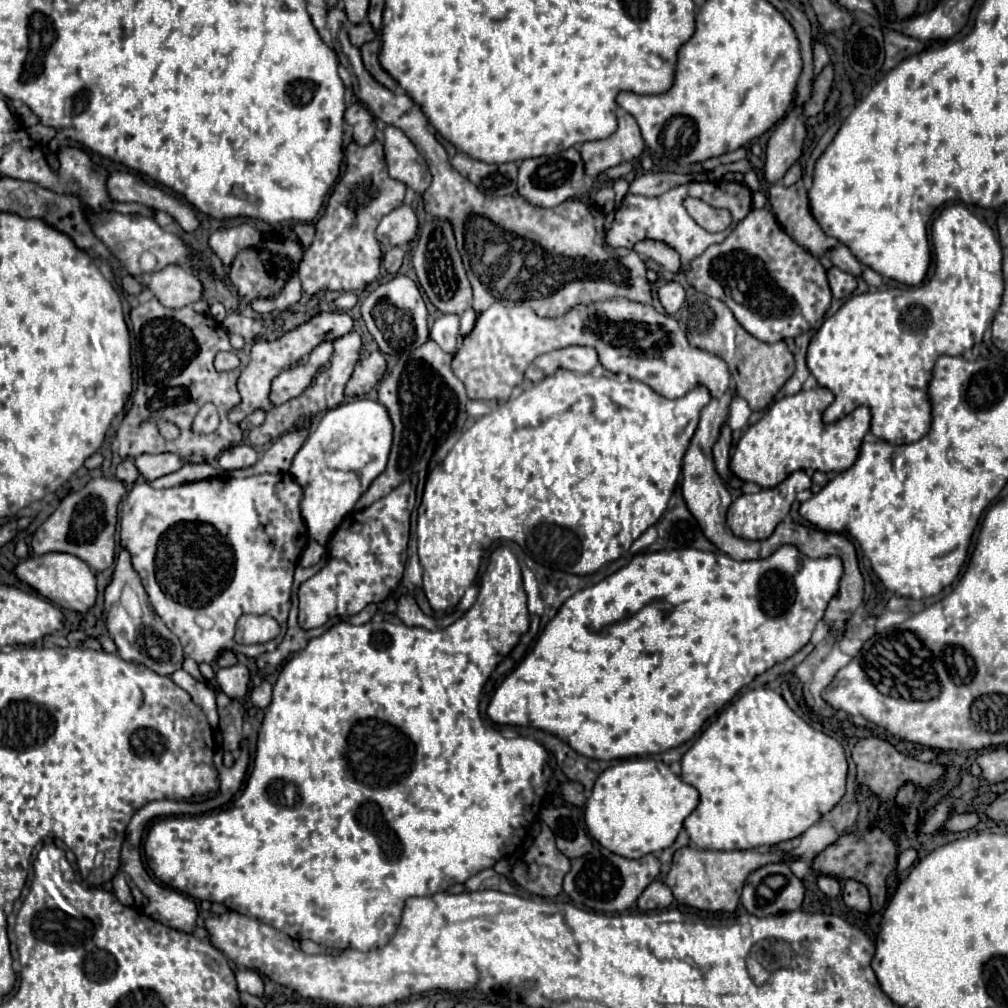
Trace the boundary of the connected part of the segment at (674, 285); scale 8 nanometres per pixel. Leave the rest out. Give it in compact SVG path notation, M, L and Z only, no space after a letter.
M666 282L666 284L662 284L660 290L658 290L658 298L660 298L664 310L666 310L670 316L674 316L674 314L678 314L678 310L682 308L686 294L684 294L684 288L682 288L678 282Z

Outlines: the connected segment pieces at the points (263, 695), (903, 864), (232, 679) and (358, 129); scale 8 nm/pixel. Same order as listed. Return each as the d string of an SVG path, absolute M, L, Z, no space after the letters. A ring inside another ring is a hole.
M264 680L258 688L252 690L252 696L250 696L250 698L252 698L254 706L258 706L258 708L266 708L268 702L270 702L270 694L272 694L272 684Z
M908 848L908 850L904 850L904 852L900 852L900 858L898 858L898 870L900 872L904 872L904 870L908 870L912 864L914 864L914 860L916 860L916 850L914 848Z
M236 664L230 668L220 668L216 672L216 680L222 692L230 698L244 698L250 686L250 672L244 664Z
M356 102L352 104L346 114L344 114L344 120L348 124L352 124L354 128L354 142L360 144L360 146L366 146L374 140L374 132L376 132L376 120L374 116L366 110L364 104Z

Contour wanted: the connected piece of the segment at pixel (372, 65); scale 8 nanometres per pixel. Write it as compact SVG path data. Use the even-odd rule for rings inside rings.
M372 40L372 42L368 42L368 44L364 44L362 48L362 60L364 60L364 66L366 66L366 70L382 84L382 86L386 86L388 90L396 90L396 80L380 66L380 62L378 62L378 52L380 52L380 42L378 40Z

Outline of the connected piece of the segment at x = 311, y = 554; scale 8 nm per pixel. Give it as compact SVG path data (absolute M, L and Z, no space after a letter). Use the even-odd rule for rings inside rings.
M310 540L310 544L306 546L306 550L304 550L302 558L300 558L300 566L304 566L304 568L314 566L314 564L320 560L320 556L322 556L322 554L324 554L324 546L320 546L318 542Z

